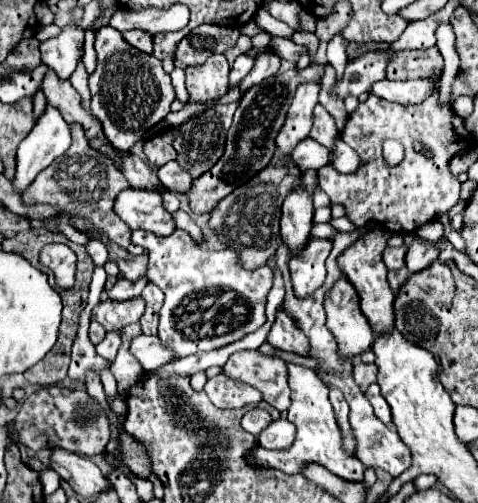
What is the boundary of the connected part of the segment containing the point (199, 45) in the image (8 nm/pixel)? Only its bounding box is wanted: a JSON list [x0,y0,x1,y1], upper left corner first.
[176,25,240,65]

